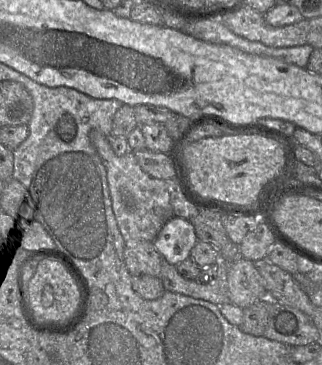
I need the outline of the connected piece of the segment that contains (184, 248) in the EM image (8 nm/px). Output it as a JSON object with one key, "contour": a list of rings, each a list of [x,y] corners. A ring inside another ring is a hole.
{"contour":[[[174,217],[168,220],[153,241],[164,261],[172,265],[190,258],[190,252],[198,242],[191,221]]]}

